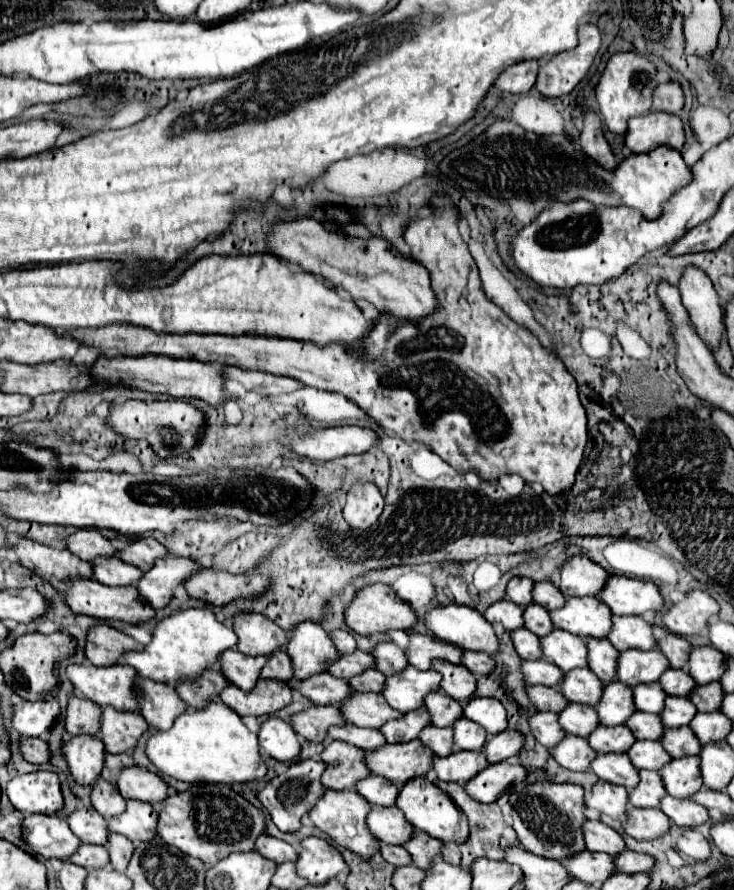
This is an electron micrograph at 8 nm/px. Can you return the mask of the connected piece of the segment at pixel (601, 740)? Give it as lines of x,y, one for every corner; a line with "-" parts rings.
601,725
601,727
597,727
597,731
593,731
593,735
587,737
587,741
597,753
627,753
629,747
637,739
625,725
621,725
621,727

